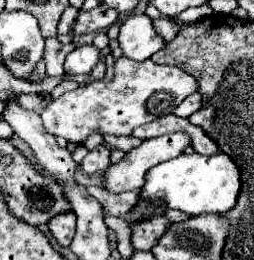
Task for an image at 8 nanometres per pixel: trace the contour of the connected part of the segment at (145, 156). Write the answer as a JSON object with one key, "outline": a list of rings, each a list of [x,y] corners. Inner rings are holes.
{"outline":[[[163,134],[159,138],[151,138],[141,142],[137,148],[127,152],[121,162],[111,164],[103,174],[103,188],[109,194],[139,190],[145,182],[145,172],[159,162],[177,158],[191,144],[185,134]]]}

